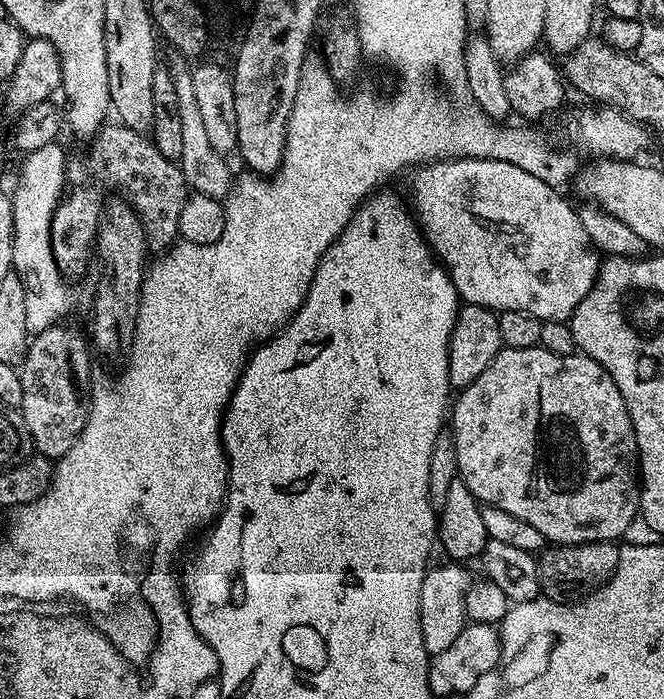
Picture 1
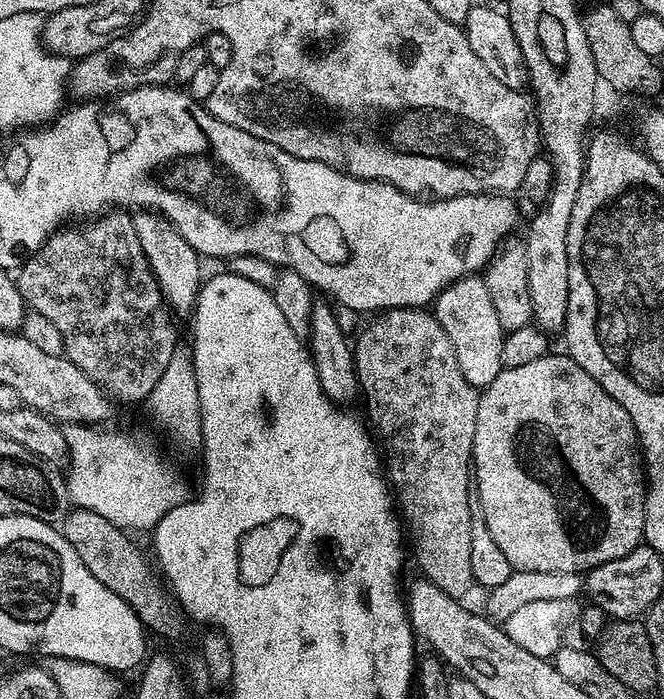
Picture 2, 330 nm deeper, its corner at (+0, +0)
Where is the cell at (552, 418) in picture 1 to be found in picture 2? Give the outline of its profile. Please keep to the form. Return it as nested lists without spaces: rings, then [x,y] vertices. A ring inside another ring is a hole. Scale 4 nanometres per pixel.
[[[549,354],[542,358],[534,358],[534,362],[525,362],[523,366],[502,369],[498,378],[490,382],[480,392],[478,402],[478,422],[474,426],[474,446],[472,447],[472,466],[474,473],[474,496],[480,501],[480,509],[486,522],[486,530],[490,530],[490,538],[498,542],[502,554],[506,554],[506,562],[517,572],[578,572],[587,573],[606,562],[614,562],[614,558],[622,558],[636,548],[641,547],[644,538],[644,501],[646,499],[646,476],[642,471],[642,452],[638,447],[636,427],[619,402],[578,362],[574,362],[567,354],[555,356]]]

